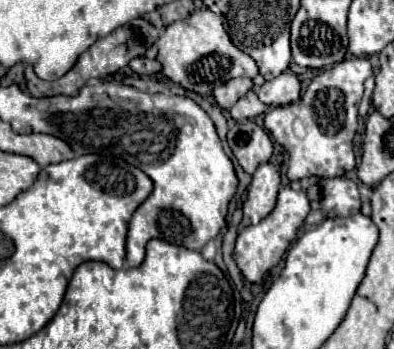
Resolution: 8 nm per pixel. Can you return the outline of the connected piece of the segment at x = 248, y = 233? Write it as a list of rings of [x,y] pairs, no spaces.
[[[282,187],[278,193],[278,203],[276,203],[274,211],[266,219],[262,219],[258,225],[244,227],[238,233],[232,257],[238,265],[238,269],[242,271],[242,275],[250,283],[258,283],[264,277],[264,273],[268,273],[272,267],[276,267],[280,263],[280,259],[288,251],[290,243],[298,237],[298,229],[304,227],[304,219],[308,213],[310,213],[310,201],[302,189]]]

